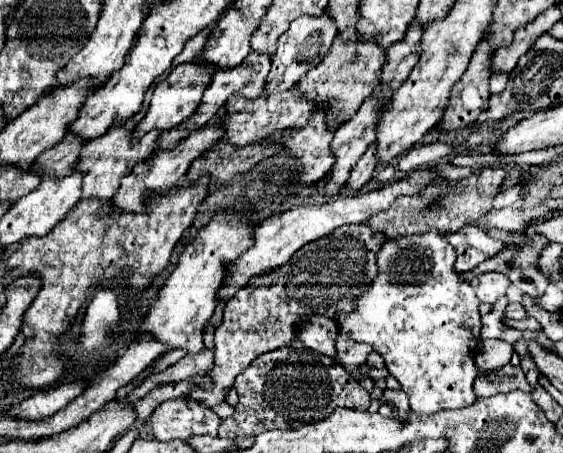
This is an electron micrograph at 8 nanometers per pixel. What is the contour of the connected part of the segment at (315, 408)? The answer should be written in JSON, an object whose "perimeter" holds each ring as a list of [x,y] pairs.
{"perimeter":[[[300,345],[282,347],[256,357],[256,361],[236,377],[234,389],[238,391],[240,403],[234,415],[220,423],[220,437],[260,435],[268,429],[300,429],[300,425],[328,417],[338,407],[366,411],[370,405],[368,391],[362,389],[340,363]]]}

